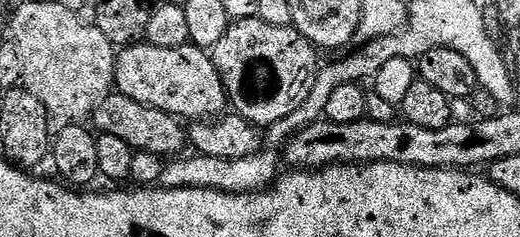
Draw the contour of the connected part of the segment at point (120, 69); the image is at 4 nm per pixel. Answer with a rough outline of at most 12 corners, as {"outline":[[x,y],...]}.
{"outline":[[133,43],[116,92],[171,116],[226,108],[210,54]]}

